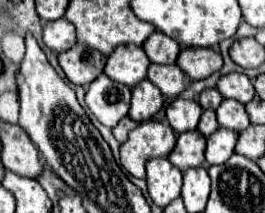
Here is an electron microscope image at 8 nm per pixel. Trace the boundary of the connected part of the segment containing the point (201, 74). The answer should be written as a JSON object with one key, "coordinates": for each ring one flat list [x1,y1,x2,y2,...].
{"coordinates":[[181,48,177,66,189,80,203,80,223,66,223,58,211,48]]}

